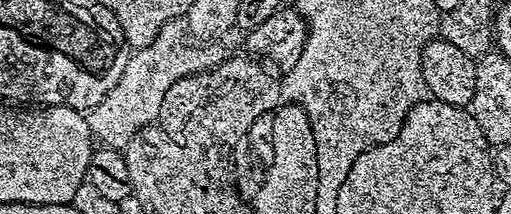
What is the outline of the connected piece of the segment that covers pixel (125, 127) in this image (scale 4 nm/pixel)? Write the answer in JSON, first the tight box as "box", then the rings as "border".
{"box":[87,22,226,149],"border":[[[179,22],[162,25],[158,37],[154,37],[150,45],[133,50],[128,55],[128,64],[122,77],[118,77],[118,85],[102,97],[97,107],[87,112],[88,128],[93,136],[105,147],[123,149],[136,133],[157,122],[162,97],[170,85],[196,71],[217,66],[226,58],[225,52],[216,47],[219,46],[193,45]]]}

